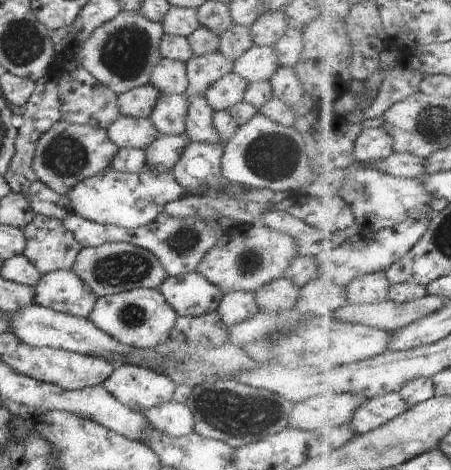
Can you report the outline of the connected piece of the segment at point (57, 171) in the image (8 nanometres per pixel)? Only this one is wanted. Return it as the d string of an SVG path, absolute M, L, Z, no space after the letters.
M55 121L36 142L32 170L36 178L50 190L67 196L76 184L110 167L118 152L119 148L108 138L106 129Z

